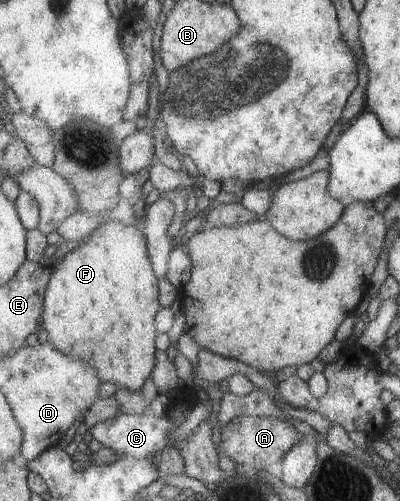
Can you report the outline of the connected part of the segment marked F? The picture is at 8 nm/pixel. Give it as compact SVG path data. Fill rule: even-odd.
M107 219L102 226L98 227L86 240L76 245L71 245L70 252L67 253L64 260L58 264L55 275L52 276L52 282L48 285L48 292L45 295L44 320L42 328L47 332L47 341L52 343L58 350L65 352L71 357L84 359L97 368L102 382L111 382L117 388L124 388L131 392L140 391L147 380L153 376L157 363L156 336L159 332L156 330L155 318L160 307L160 286L158 286L159 276L156 274L154 264L149 255L149 242L147 236L142 230L141 224L123 226L120 222Z

